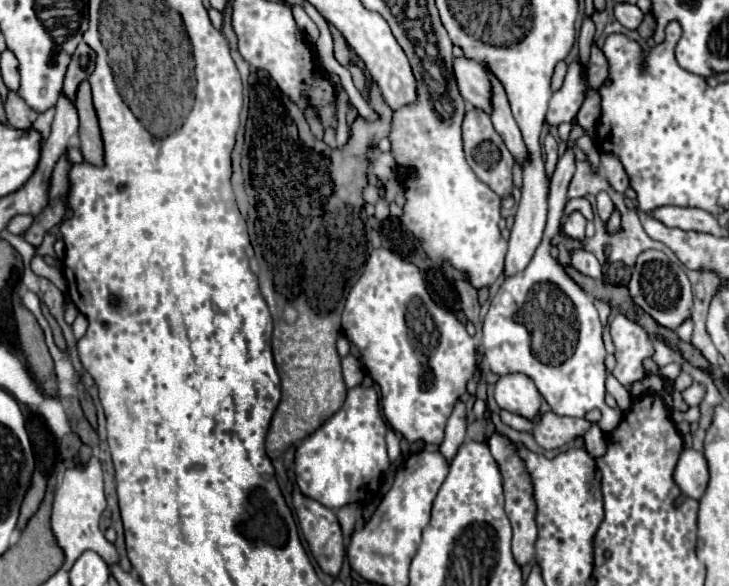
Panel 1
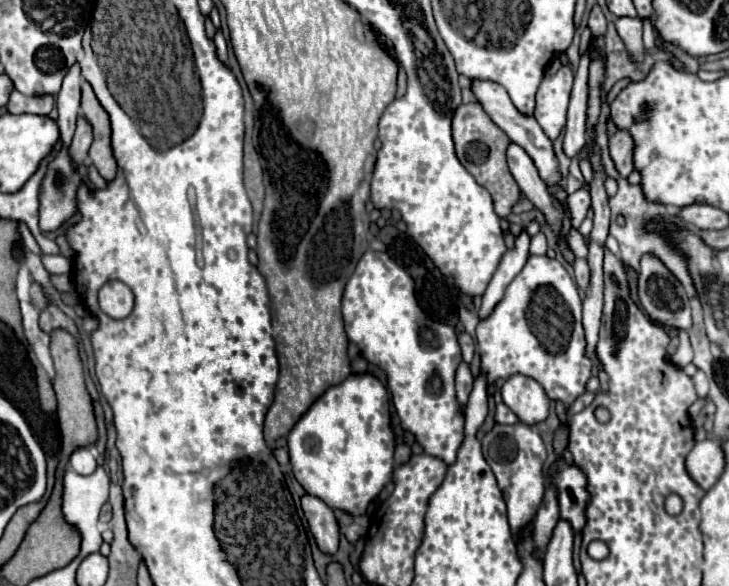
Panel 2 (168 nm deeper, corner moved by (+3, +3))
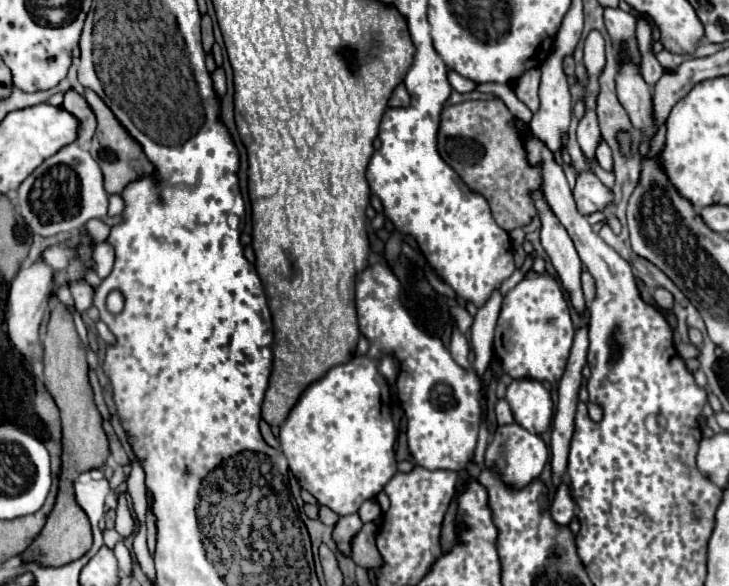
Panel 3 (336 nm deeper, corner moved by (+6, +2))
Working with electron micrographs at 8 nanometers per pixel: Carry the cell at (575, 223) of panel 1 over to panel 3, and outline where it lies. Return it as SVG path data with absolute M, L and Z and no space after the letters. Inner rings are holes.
M584 171L578 175L576 187L574 187L574 201L576 201L578 213L590 215L594 211L604 211L612 201L612 193L600 183L596 175L592 175L590 171Z

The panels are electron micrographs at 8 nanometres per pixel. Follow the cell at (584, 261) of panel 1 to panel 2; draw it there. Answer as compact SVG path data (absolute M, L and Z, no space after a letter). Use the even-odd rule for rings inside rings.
M577 258L575 264L573 264L573 270L575 270L575 280L577 280L577 286L581 290L585 290L589 286L589 266L587 266L587 260L581 260Z

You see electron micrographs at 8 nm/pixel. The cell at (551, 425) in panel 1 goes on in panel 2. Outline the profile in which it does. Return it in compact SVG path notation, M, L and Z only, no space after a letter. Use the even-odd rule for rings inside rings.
M501 402L501 404L497 404L497 412L495 412L495 420L499 422L499 424L517 424L517 416Z

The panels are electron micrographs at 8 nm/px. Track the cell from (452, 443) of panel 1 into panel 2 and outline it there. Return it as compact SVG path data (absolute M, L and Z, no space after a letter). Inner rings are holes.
M461 362L457 368L457 376L455 376L455 388L457 388L457 398L461 404L467 404L469 392L473 388L473 374L467 362Z

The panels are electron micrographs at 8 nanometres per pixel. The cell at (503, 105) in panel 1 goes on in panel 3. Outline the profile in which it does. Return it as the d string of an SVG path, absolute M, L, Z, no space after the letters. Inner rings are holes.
M540 189L532 191L532 199L540 217L540 239L542 247L546 249L558 279L564 287L564 291L570 297L570 305L578 311L584 311L584 297L580 287L580 273L582 273L582 261L574 249L574 243L570 241L570 235L566 233L566 227L554 217L554 211L550 205L546 205L546 197Z

